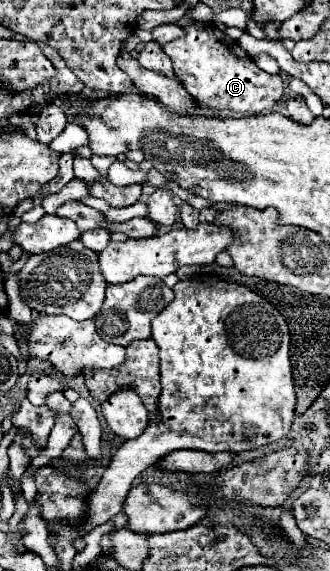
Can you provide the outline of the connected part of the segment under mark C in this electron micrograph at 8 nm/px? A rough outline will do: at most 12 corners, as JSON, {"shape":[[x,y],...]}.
{"shape":[[215,24],[165,44],[205,108],[261,114],[283,96]]}

